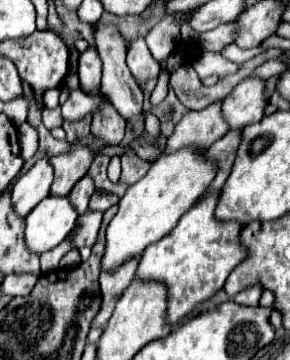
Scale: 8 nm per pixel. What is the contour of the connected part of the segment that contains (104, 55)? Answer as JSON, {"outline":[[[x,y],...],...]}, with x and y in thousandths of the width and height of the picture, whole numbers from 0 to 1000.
{"outline":[[[334,61],[328,67],[328,128],[334,128],[334,144],[355,167],[355,222],[348,222],[348,261],[362,261],[362,272],[403,300],[403,311],[431,328],[431,333],[452,333],[459,350],[466,350],[466,378],[479,383],[486,367],[493,367],[493,261],[486,261],[486,244],[472,239],[466,217],[452,211],[438,178],[431,178],[431,117],[410,94],[410,83],[390,72],[390,67],[348,67]]]}

